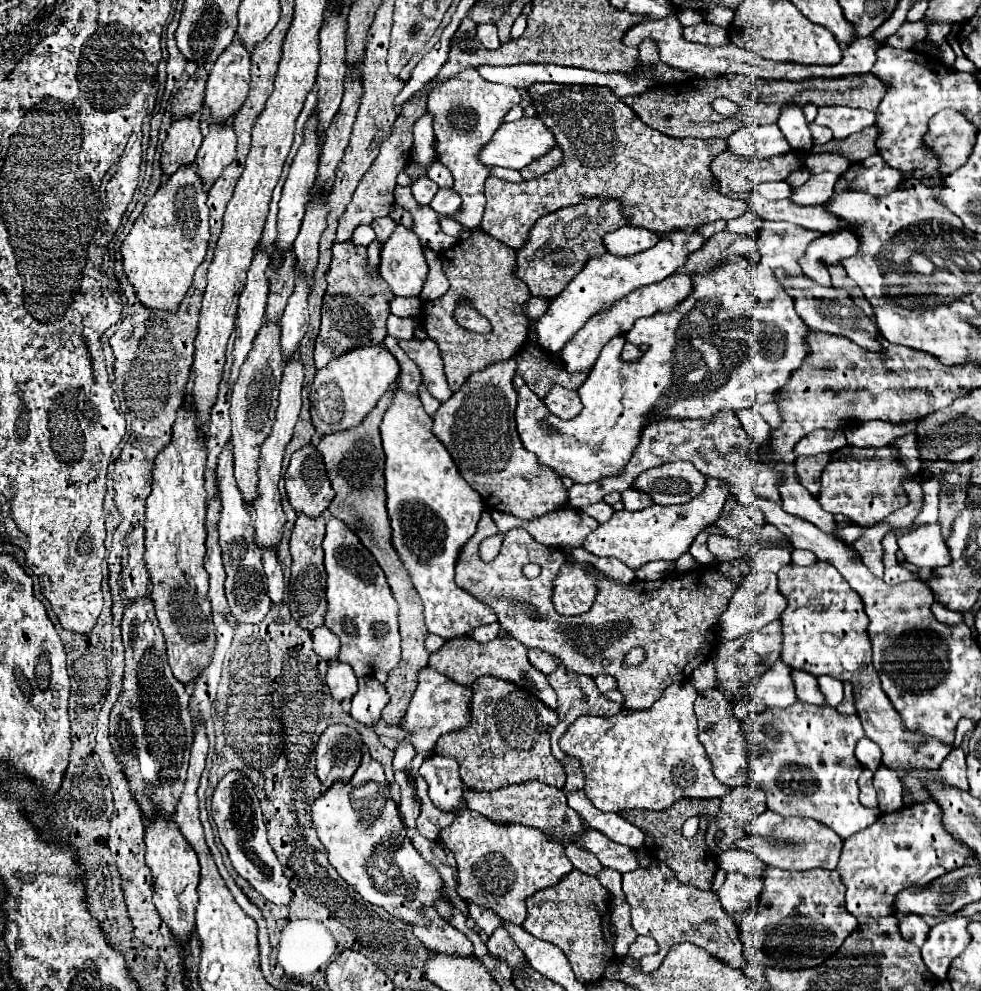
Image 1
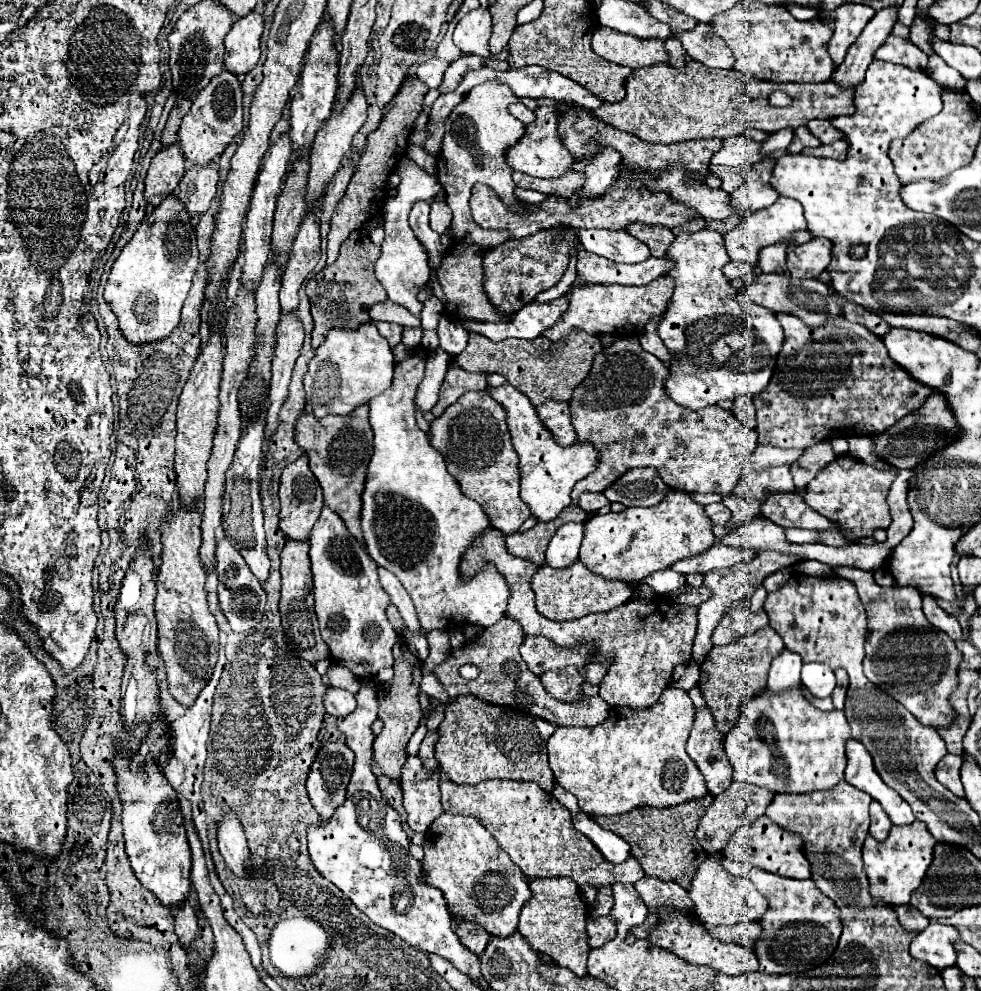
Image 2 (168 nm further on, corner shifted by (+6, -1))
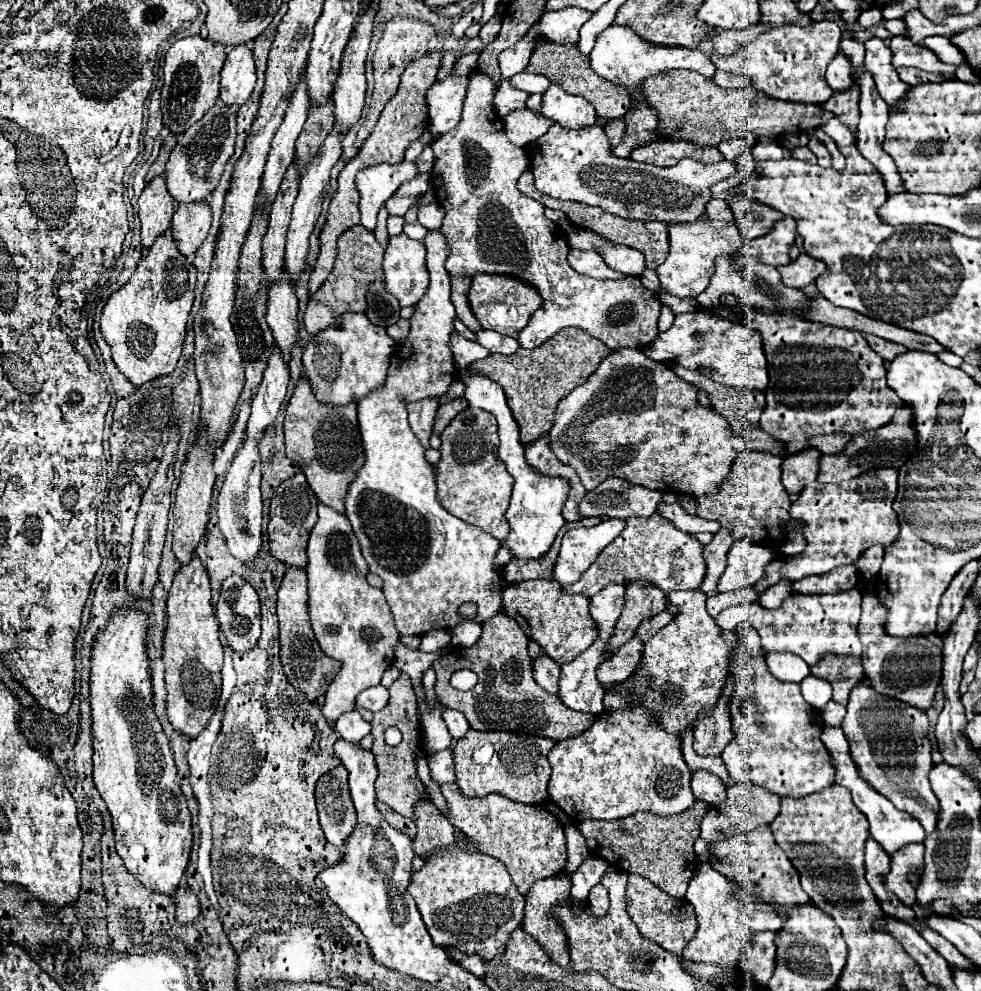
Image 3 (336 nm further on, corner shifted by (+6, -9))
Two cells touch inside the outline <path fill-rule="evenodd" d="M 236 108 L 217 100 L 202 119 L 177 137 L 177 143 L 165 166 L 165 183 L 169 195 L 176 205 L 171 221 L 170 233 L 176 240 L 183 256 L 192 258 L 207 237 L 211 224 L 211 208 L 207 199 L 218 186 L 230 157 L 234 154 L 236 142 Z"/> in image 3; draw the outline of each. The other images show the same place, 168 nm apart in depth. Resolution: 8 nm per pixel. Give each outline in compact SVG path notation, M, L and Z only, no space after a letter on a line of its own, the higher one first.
M217 100L202 119L177 137L177 143L170 153L165 166L165 183L169 195L175 203L193 203L207 201L209 195L218 186L230 157L234 154L236 142L236 108Z
M208 201L177 203L171 221L170 233L183 256L192 258L207 237L211 224Z

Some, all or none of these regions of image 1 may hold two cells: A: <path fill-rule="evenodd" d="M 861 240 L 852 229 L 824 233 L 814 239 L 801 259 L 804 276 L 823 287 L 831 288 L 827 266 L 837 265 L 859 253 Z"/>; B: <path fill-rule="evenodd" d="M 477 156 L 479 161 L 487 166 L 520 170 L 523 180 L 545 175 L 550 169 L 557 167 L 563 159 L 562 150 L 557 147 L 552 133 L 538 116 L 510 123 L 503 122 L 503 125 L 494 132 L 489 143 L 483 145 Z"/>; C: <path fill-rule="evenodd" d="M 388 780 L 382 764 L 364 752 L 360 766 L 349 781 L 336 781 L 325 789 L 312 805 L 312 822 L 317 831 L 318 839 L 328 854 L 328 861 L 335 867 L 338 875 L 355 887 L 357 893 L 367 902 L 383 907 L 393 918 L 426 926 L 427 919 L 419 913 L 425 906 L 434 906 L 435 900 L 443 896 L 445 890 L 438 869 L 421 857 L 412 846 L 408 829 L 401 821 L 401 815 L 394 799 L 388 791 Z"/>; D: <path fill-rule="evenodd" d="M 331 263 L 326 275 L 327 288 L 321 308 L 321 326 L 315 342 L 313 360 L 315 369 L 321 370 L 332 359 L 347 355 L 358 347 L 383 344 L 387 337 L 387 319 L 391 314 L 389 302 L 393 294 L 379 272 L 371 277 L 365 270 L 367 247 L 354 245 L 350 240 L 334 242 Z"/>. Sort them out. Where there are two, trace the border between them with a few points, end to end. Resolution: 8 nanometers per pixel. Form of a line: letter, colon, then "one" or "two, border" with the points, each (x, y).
A: one
B: two, border (555, 146), (552, 146), (545, 153), (531, 160), (520, 170)
C: one
D: one

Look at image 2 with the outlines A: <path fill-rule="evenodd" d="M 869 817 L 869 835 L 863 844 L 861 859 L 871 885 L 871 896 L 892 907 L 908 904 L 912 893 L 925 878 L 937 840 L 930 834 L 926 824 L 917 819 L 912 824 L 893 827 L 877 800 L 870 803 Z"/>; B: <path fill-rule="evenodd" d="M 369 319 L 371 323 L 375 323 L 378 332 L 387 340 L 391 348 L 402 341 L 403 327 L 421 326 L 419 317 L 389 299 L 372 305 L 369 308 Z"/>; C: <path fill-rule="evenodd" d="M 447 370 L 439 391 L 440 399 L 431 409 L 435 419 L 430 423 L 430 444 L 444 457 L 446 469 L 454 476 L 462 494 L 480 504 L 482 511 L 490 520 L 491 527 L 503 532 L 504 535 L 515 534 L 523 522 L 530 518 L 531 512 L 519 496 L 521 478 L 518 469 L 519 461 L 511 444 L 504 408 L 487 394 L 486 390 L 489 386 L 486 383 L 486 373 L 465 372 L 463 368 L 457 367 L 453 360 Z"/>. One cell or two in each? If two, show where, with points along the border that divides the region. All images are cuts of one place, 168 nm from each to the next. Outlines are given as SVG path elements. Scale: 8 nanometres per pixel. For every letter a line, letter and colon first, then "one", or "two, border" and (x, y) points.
A: two, border (893, 827), (882, 841), (878, 841), (868, 835)
B: two, border (375, 323), (388, 321), (397, 323), (402, 327)
C: two, border (485, 390), (467, 391), (435, 418)

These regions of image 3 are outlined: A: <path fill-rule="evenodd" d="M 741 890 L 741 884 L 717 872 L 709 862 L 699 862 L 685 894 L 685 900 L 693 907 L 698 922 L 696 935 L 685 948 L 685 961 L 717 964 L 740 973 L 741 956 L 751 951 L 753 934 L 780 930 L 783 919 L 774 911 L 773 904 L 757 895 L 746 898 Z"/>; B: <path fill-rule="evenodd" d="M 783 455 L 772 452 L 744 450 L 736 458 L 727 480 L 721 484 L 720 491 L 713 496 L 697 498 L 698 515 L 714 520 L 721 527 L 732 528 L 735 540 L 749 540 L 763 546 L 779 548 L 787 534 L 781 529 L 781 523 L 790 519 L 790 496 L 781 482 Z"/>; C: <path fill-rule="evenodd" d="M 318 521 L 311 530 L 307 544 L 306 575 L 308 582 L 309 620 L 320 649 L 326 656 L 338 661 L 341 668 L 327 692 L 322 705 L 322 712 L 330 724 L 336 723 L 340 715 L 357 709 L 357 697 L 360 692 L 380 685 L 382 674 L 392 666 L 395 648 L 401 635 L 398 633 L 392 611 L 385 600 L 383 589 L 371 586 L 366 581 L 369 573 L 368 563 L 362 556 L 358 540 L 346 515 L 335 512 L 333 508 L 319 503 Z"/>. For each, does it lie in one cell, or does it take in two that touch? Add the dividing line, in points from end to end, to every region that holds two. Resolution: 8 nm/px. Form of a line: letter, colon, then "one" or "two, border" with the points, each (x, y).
A: one
B: one
C: one

